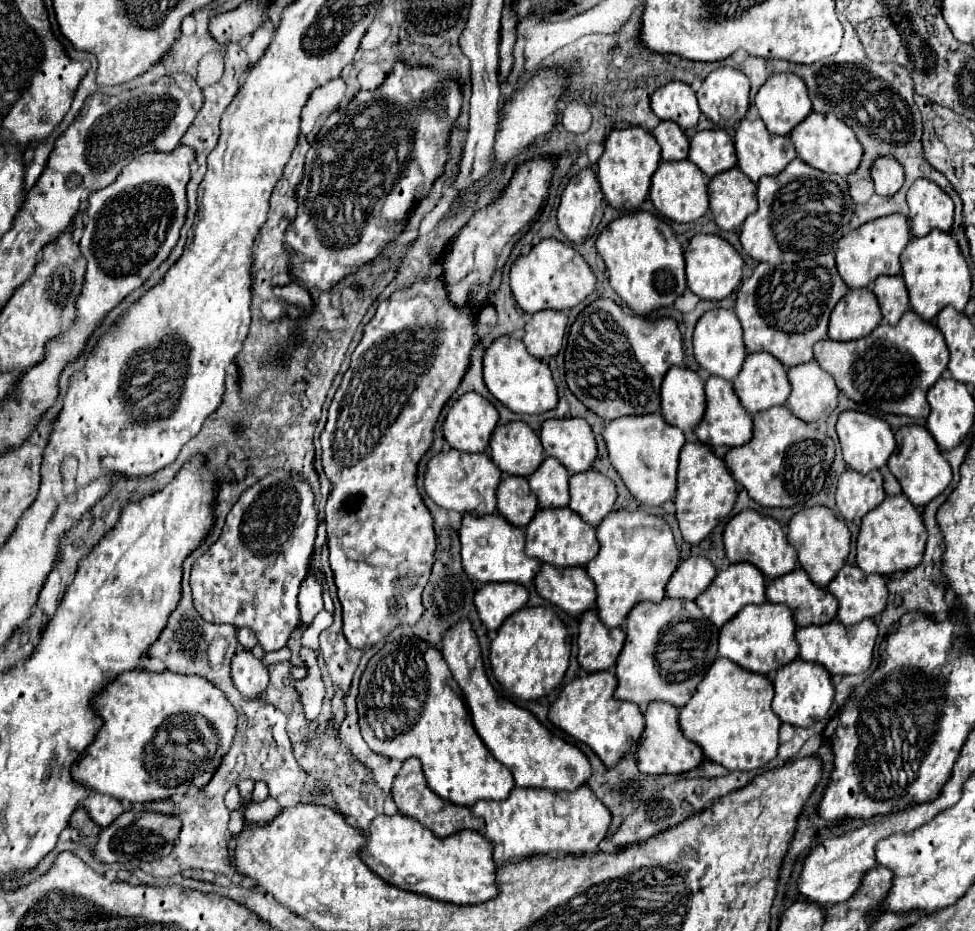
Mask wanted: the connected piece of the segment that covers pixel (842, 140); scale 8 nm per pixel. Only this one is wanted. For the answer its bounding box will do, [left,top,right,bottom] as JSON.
[789,112,863,176]

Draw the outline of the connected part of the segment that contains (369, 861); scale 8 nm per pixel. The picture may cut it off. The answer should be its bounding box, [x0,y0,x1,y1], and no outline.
[359,814,497,904]

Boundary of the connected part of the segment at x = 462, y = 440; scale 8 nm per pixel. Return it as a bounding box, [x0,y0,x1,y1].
[443,392,499,452]

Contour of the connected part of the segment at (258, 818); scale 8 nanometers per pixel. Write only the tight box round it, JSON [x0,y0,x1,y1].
[243,797,281,824]

